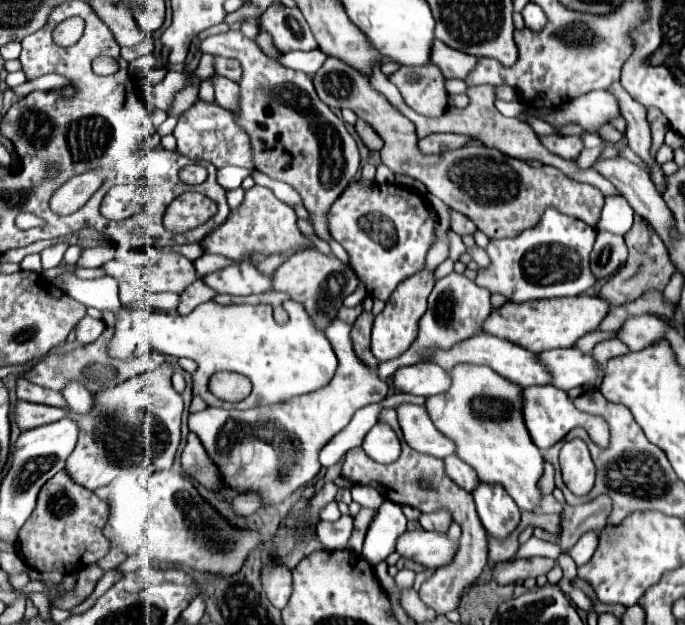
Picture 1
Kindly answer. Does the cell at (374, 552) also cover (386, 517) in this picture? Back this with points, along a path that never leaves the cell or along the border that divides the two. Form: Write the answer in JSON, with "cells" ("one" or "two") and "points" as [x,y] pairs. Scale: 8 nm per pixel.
{"cells":"one","points":[[379,535]]}

